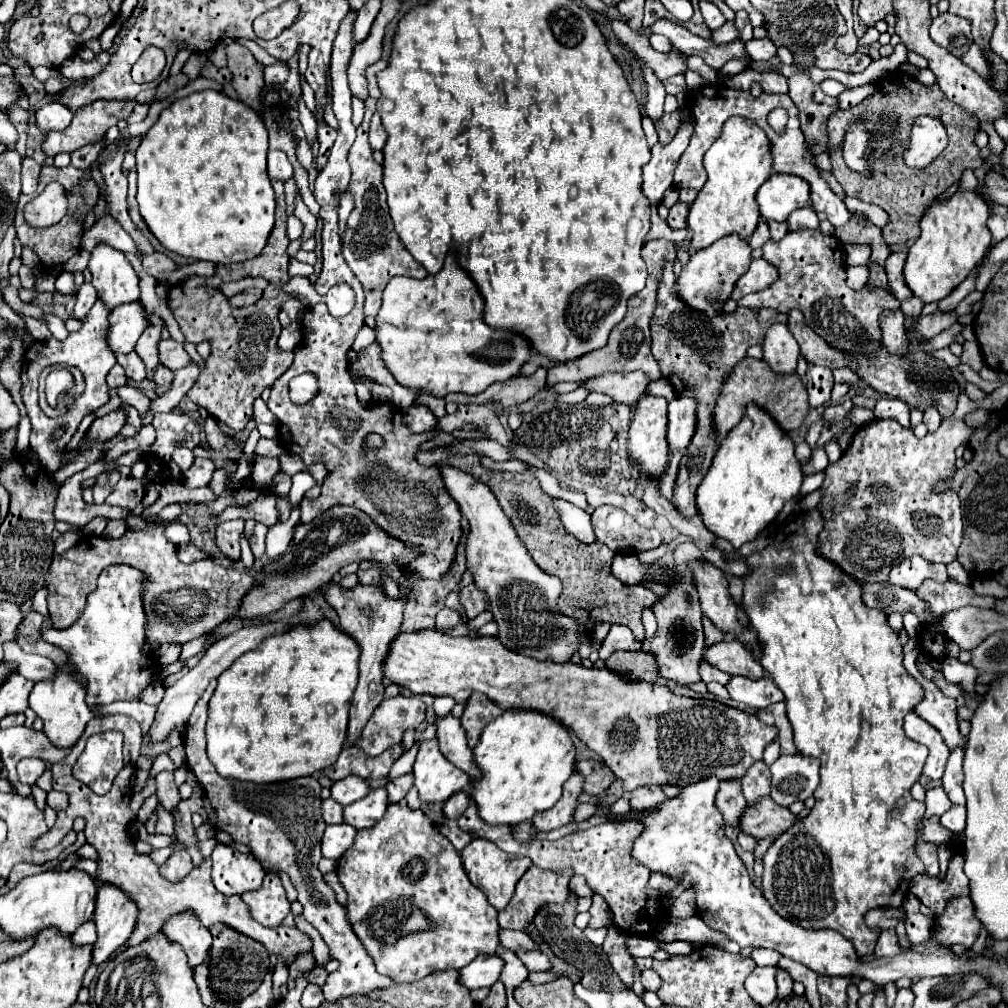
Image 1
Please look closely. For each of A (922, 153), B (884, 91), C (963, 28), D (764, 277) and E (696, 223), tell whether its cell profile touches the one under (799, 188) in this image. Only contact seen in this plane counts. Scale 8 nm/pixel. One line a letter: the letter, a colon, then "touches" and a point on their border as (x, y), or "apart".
A: apart
B: apart
C: apart
D: apart
E: touches (756, 193)

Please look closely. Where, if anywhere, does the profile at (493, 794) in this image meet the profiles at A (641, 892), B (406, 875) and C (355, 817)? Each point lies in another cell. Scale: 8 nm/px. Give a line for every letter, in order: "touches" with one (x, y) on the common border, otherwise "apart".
A: touches (482, 818)
B: apart
C: apart

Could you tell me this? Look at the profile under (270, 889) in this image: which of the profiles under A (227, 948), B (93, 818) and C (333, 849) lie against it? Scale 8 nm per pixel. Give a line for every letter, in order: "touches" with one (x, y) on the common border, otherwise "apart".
A: apart
B: touches (253, 918)
C: apart

